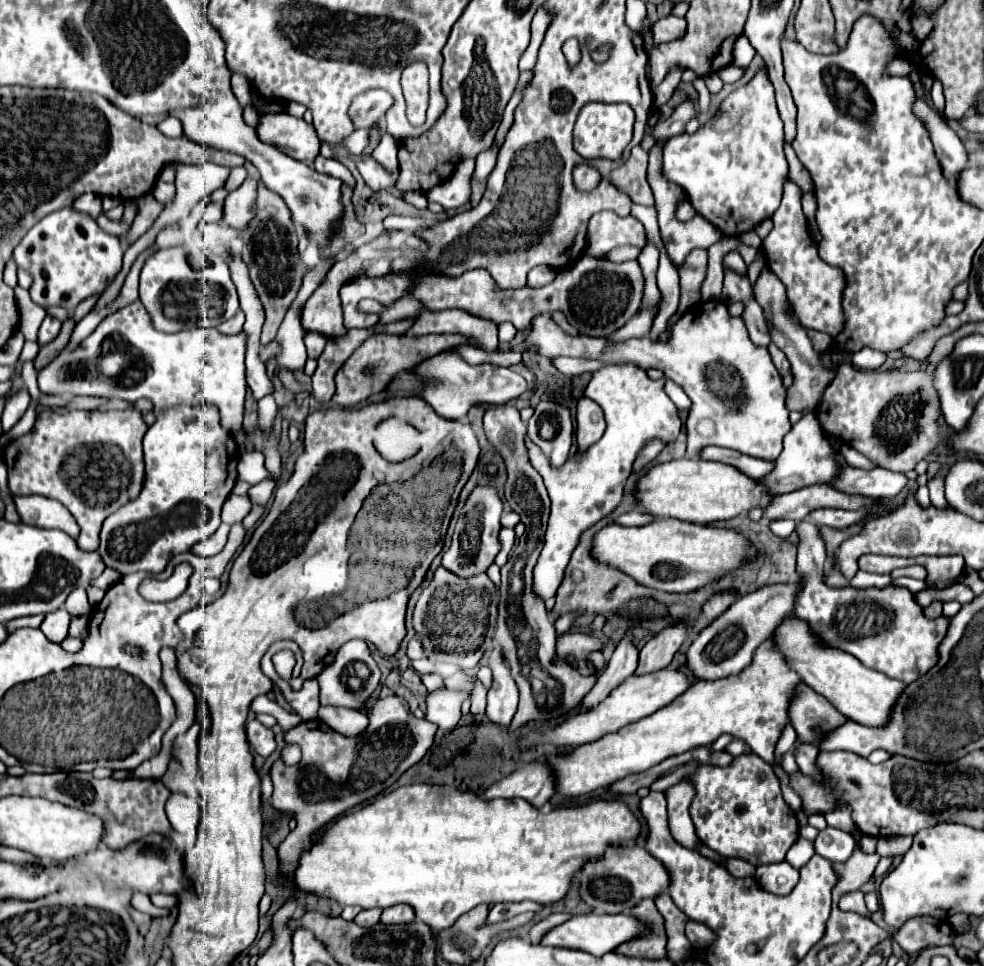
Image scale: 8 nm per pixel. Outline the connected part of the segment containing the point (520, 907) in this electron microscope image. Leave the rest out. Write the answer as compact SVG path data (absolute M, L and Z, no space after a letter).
M524 901L524 903L498 903L490 909L490 915L488 915L488 925L494 925L494 923L500 923L500 921L508 921L520 913L526 913L526 911L540 911L542 907L532 903L532 901Z

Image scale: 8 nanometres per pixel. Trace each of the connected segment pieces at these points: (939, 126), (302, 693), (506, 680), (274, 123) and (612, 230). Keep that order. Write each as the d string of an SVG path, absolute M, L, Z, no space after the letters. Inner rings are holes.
M916 97L916 101L912 103L912 113L916 113L916 117L926 125L942 173L950 183L954 183L958 173L968 167L968 157L962 141L922 97Z
M287 640L274 641L274 643L270 645L270 649L266 651L266 655L262 657L262 671L282 689L286 701L292 705L292 709L294 709L304 721L316 719L316 713L318 713L318 707L320 707L320 703L318 703L318 683L312 679L312 681L306 681L306 683L304 683L304 689L294 691L294 689L290 687L290 683L284 681L284 679L274 671L272 655L274 655L276 651L280 651L280 649L290 649L290 651L294 651L296 658L294 677L300 675L303 666L302 652L294 641Z
M498 655L492 665L492 687L488 689L488 707L486 715L490 721L500 725L510 725L516 705L518 705L518 687L512 679L510 667L502 655Z
M288 113L262 115L256 133L262 141L278 147L296 161L314 161L320 153L320 139L314 125Z
M604 211L592 217L586 237L586 253L602 257L606 251L618 245L634 245L642 249L646 245L646 231L634 217L618 217L612 211Z

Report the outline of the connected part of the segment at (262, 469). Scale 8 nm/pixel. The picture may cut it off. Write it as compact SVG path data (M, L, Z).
M259 451L242 454L237 464L238 479L248 485L256 485L264 479L270 479L270 471L265 467L264 455Z

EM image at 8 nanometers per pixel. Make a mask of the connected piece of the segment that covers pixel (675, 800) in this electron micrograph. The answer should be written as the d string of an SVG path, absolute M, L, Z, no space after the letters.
M686 781L670 787L666 793L670 831L676 837L676 841L680 841L688 849L690 847L696 849L696 845L698 845L698 837L696 837L695 827L689 813L692 793L694 793L694 789Z

